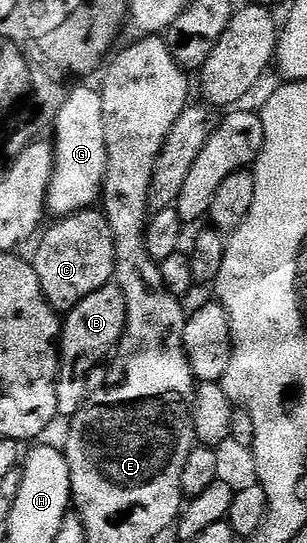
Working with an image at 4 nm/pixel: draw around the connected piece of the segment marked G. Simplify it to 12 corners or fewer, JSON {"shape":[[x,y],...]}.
{"shape":[[96,87],[66,95],[55,121],[47,208],[74,216],[102,199],[107,170]]}

